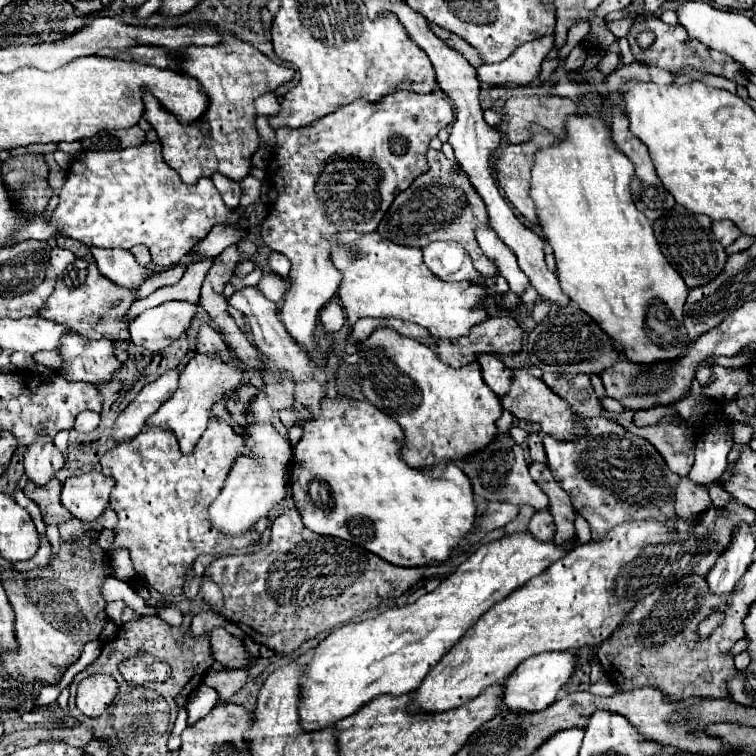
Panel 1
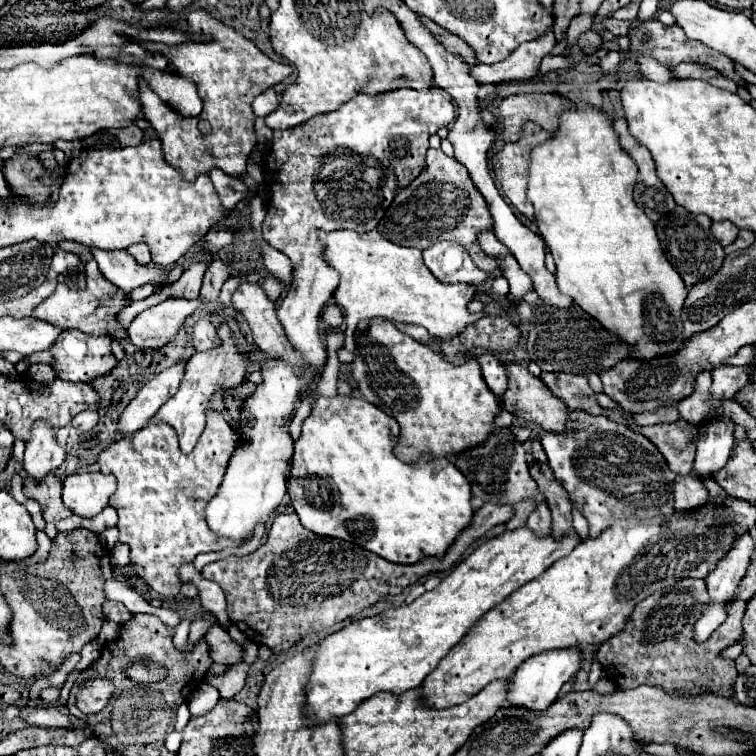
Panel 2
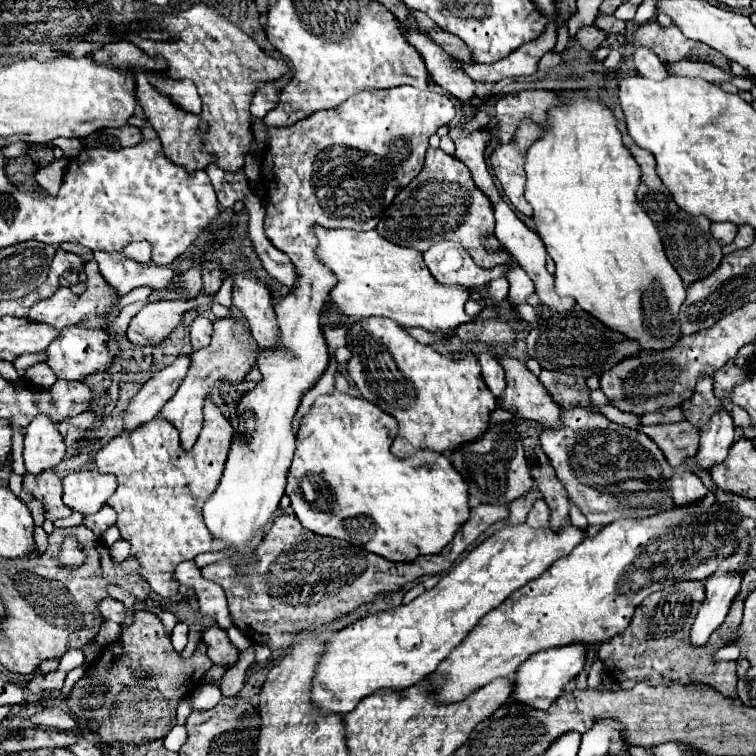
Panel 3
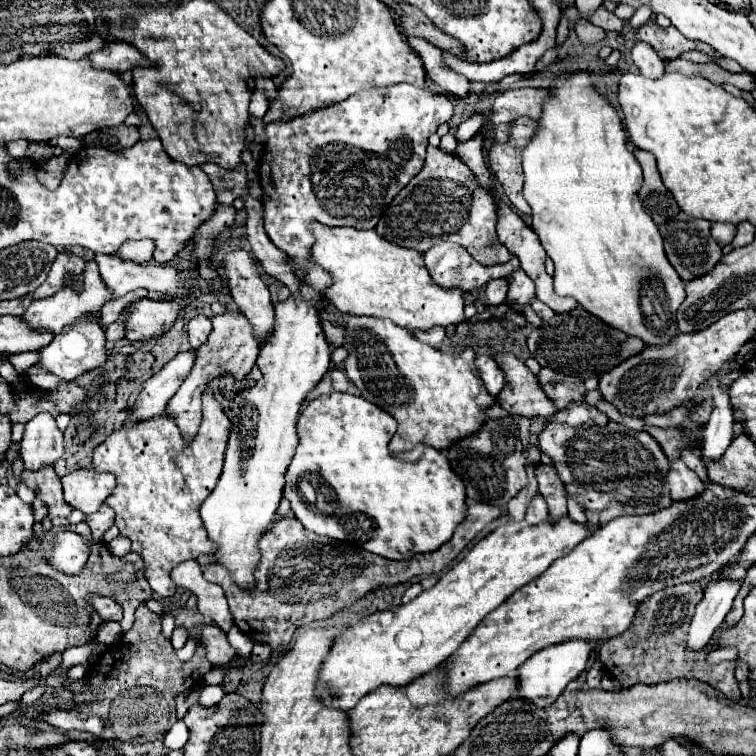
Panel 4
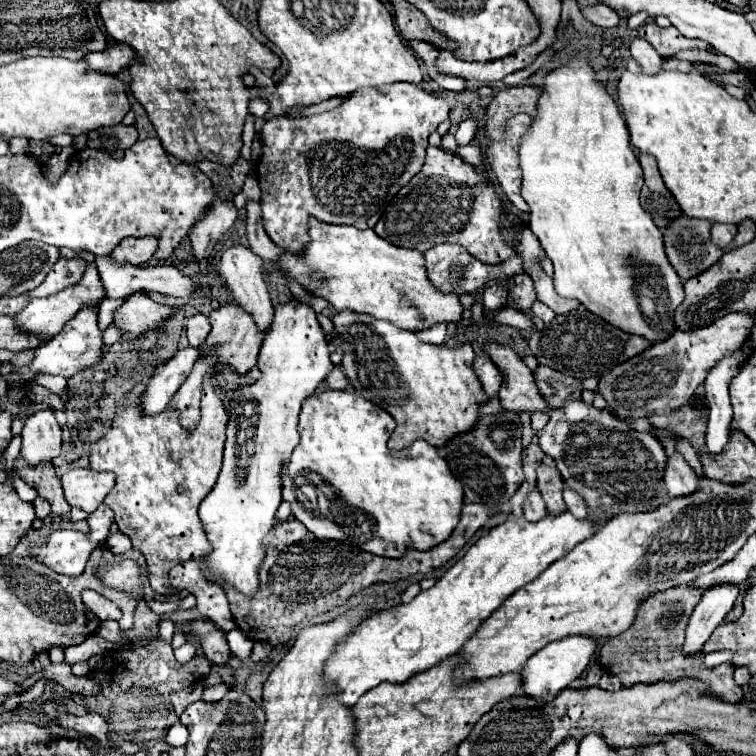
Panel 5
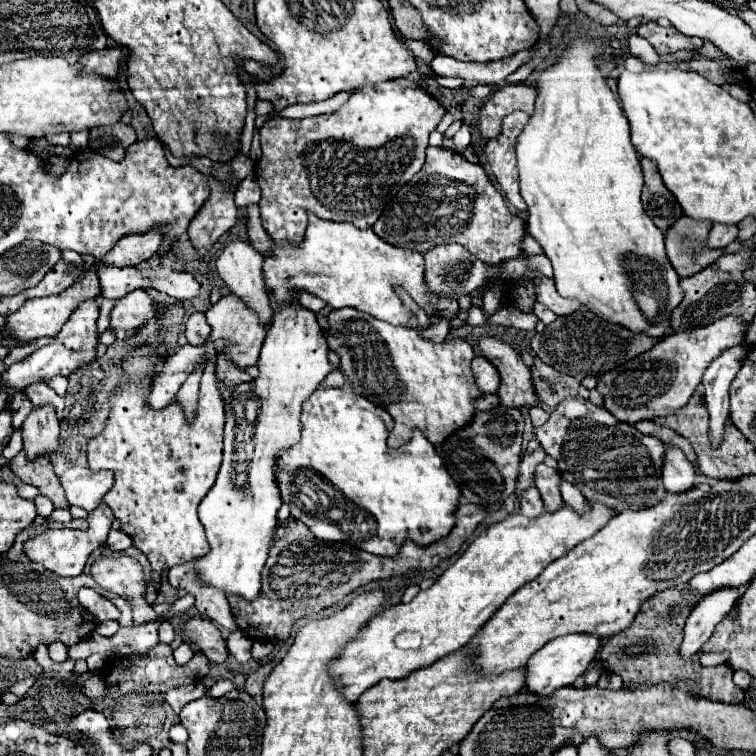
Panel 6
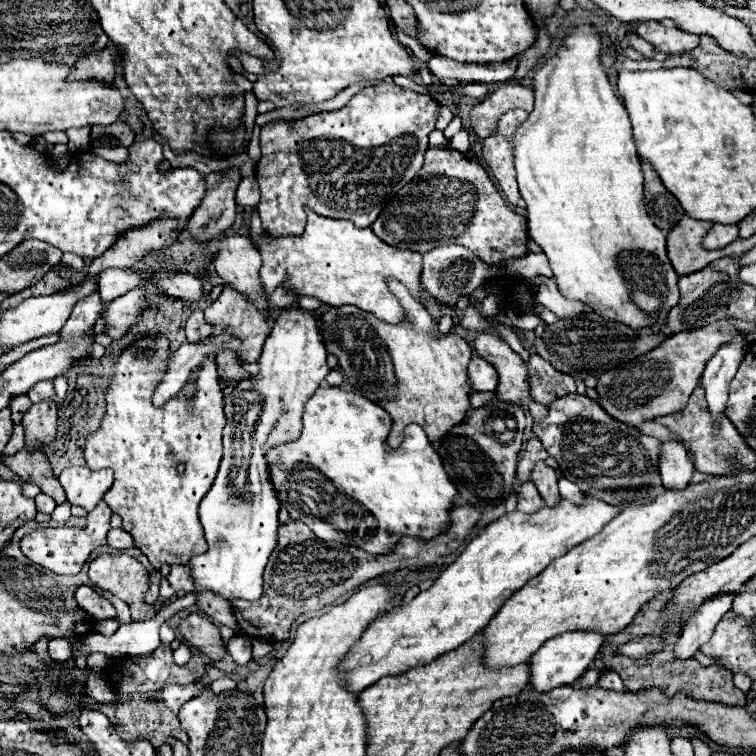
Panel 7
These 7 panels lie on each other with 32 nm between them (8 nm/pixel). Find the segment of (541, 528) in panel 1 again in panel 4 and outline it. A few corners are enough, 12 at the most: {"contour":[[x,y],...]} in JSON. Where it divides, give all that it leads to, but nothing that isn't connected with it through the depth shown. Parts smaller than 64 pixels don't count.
{"contour":[[536,494],[526,508],[526,522],[540,524],[548,518],[546,502]]}

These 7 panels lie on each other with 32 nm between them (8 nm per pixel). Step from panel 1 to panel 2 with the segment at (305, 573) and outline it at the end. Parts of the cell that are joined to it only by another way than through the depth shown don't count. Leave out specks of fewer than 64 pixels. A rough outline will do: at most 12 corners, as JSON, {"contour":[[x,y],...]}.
{"contour":[[484,504],[442,558],[404,566],[296,512],[204,566],[250,642],[288,650],[452,568],[512,506]]}

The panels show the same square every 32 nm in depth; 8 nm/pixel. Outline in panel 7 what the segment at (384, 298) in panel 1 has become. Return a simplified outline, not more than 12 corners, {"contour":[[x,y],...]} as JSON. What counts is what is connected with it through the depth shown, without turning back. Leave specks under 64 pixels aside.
{"contour":[[306,208],[298,236],[252,238],[268,314],[302,296],[396,324],[422,254]]}

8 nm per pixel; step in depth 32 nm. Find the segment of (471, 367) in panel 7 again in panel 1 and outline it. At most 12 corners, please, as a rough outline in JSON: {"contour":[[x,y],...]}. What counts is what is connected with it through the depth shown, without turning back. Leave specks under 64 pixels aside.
{"contour":[[494,354],[478,356],[482,378],[504,396],[510,388],[510,368]]}

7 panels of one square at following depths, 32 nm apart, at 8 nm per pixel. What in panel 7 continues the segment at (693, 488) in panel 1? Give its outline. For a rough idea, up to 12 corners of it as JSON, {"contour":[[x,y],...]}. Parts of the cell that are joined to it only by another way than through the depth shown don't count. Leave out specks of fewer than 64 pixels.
{"contour":[[666,440],[658,470],[666,488],[684,488],[694,464],[680,442]]}

